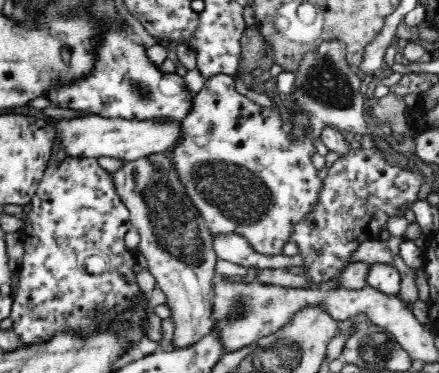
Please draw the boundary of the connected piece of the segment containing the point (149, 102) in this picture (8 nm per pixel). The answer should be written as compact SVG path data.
M109 29L96 52L92 73L76 83L47 93L46 97L57 102L59 108L87 110L88 114L105 118L172 118L182 122L193 104L193 99L185 91L185 80L177 73L161 74L145 55L146 47L133 42L131 37L131 30L127 34L125 29Z

